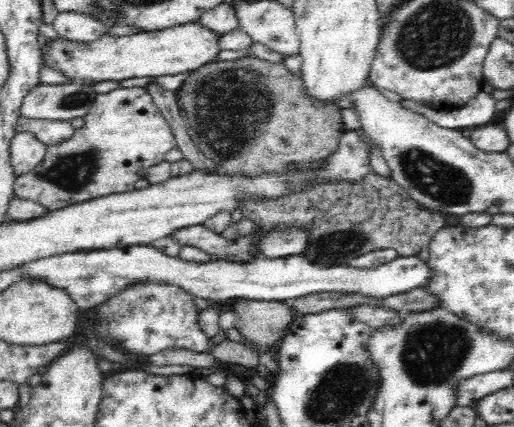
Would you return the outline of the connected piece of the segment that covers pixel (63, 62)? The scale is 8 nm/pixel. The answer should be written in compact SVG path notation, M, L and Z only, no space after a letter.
M189 22L160 29L159 31L135 31L126 36L105 33L95 41L81 43L62 37L47 39L41 48L41 67L51 67L65 77L79 82L88 79L99 81L123 81L133 77L159 77L194 71L206 63L213 62L219 53L219 34L201 26L201 22Z

